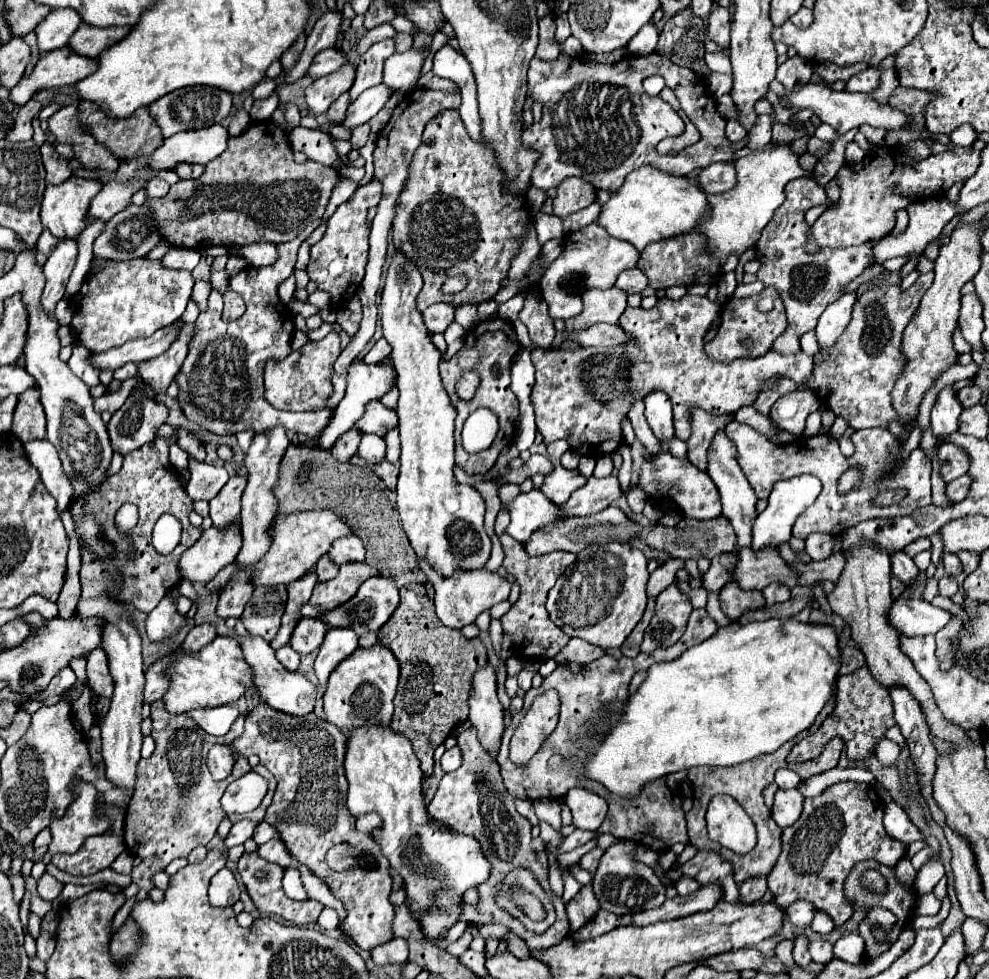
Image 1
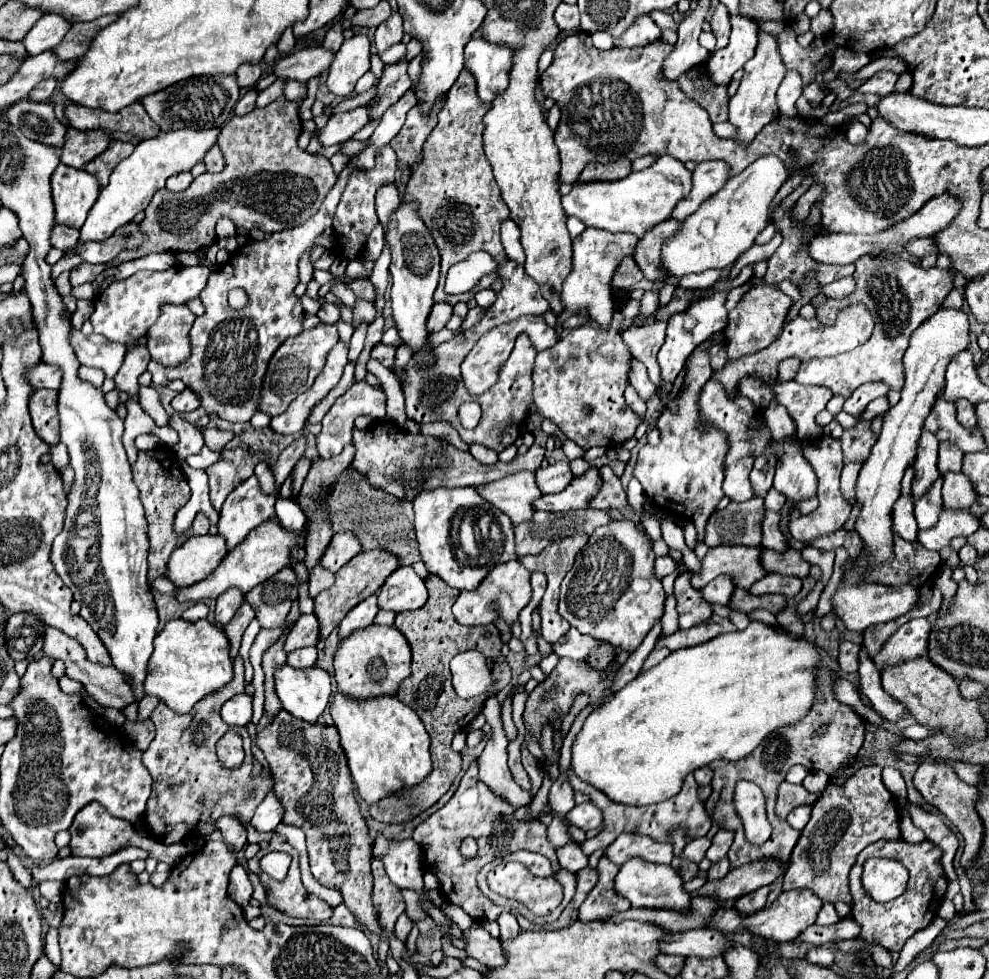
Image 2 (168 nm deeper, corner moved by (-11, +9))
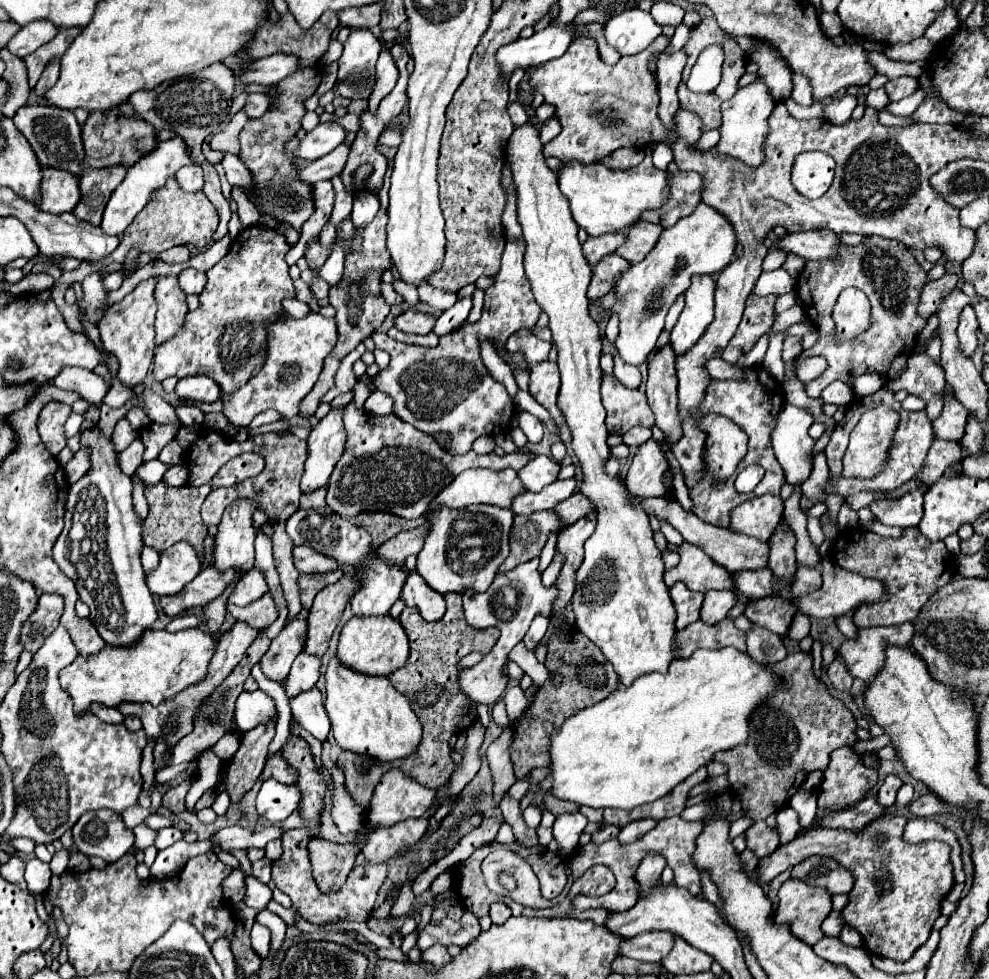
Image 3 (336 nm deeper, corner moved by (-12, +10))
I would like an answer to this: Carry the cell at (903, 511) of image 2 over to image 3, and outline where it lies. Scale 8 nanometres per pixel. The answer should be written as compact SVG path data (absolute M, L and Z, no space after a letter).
M917 489L899 498L881 498L869 504L873 516L889 526L917 526L923 518L924 491Z

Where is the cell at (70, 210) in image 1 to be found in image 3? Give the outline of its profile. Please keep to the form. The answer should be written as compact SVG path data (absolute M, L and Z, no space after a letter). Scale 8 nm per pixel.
M43 168L41 190L39 190L39 208L51 214L71 212L79 202L79 180L57 168Z

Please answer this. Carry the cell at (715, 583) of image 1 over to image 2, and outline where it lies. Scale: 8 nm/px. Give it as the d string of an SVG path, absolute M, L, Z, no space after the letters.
M716 577L714 581L710 581L710 585L702 589L702 595L706 601L728 605L732 589L734 589L734 583L730 581L730 577Z

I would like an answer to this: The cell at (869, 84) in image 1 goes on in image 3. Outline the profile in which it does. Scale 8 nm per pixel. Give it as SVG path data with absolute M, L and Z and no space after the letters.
M907 76L897 78L897 80L889 80L885 84L885 90L887 90L891 102L899 102L901 98L907 98L913 92L919 90L919 80L917 78L907 78Z

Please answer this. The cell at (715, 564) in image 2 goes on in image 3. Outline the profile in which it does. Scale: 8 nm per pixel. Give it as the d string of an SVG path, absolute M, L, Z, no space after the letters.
M683 542L679 546L679 564L671 570L665 572L665 584L671 588L675 582L683 582L689 590L697 590L697 592L709 592L709 590L733 590L735 588L735 582L731 580L731 572L727 572L725 568L721 568L719 564L711 562L711 558L701 550L697 548L695 544L687 544Z

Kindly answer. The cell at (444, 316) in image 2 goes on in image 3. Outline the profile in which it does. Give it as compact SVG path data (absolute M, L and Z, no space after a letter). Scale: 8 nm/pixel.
M407 310L395 316L395 328L409 334L427 334L431 332L433 324L435 324L435 316L419 312L419 310Z

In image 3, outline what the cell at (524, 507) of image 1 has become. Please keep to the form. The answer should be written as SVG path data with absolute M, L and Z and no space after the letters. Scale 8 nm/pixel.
M475 468L475 470L467 470L467 472L459 474L447 488L443 488L443 492L439 492L439 496L435 496L435 502L429 504L429 512L435 508L441 508L441 506L465 510L469 504L491 504L491 506L499 506L499 508L511 508L511 500L519 492L525 492L525 488L521 486L521 480L515 470L495 472L495 470L487 470L487 468Z

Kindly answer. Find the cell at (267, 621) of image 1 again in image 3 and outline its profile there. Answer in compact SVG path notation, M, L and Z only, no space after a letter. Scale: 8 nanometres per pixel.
M269 594L263 596L259 602L253 602L249 606L237 607L229 604L227 610L237 622L245 622L255 630L261 630L277 620L277 608L275 608L273 598Z

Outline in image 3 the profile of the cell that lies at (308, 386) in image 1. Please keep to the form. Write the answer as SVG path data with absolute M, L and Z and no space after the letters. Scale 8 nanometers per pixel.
M309 312L305 318L291 318L291 316L281 316L279 320L267 324L267 358L265 364L261 366L261 370L243 386L237 388L231 396L223 398L223 414L225 418L235 424L235 426L249 426L249 422L265 412L265 410L277 410L281 412L283 418L293 418L299 414L299 404L301 400L311 392L311 388L315 386L321 370L323 370L323 360L329 356L329 352L335 348L337 342L337 328L335 328L335 320L333 318L323 318L319 312Z

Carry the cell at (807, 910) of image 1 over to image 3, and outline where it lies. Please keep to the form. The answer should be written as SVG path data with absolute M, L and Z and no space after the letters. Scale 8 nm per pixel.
M831 912L827 918L825 918L825 922L823 922L823 932L827 934L827 936L839 936L839 932L841 932L841 928L843 928L845 924L843 924L843 920L841 920L841 912Z

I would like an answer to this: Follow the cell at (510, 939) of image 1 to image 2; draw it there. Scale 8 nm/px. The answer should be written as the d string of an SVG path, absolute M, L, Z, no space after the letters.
M502 913L502 917L498 917L498 925L500 925L500 939L518 937L520 925L512 913Z

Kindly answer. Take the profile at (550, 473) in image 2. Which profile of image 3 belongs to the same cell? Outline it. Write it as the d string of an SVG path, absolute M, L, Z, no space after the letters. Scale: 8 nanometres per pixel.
M535 456L517 474L519 474L519 480L527 492L539 492L543 486L557 480L559 468L561 466L557 462L553 462L551 458Z

